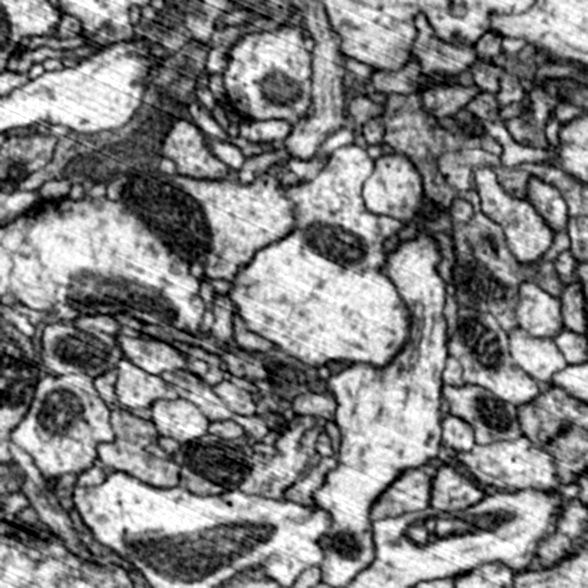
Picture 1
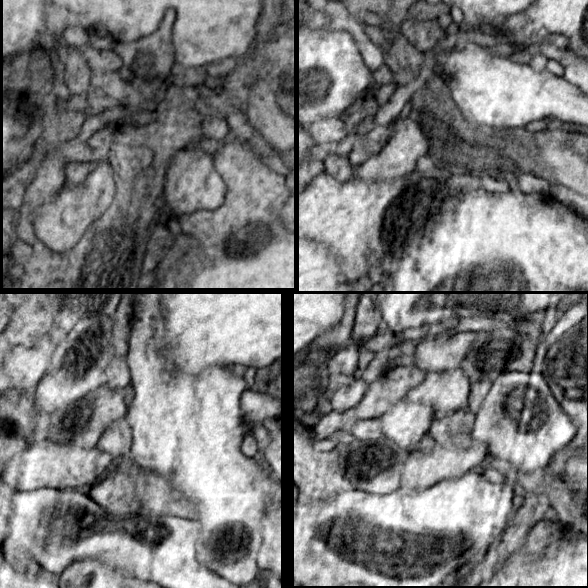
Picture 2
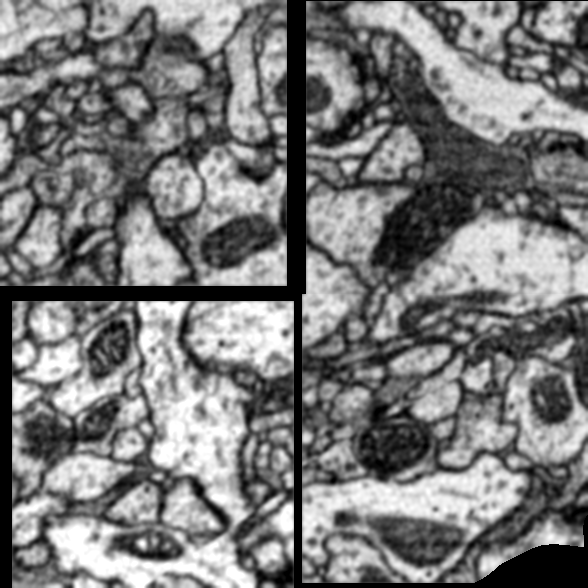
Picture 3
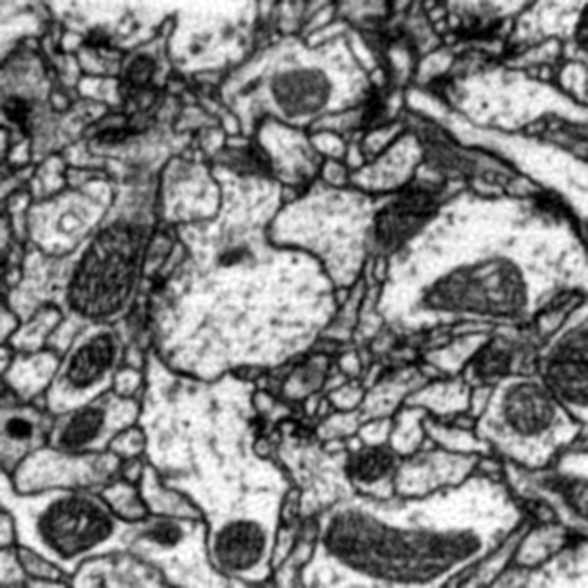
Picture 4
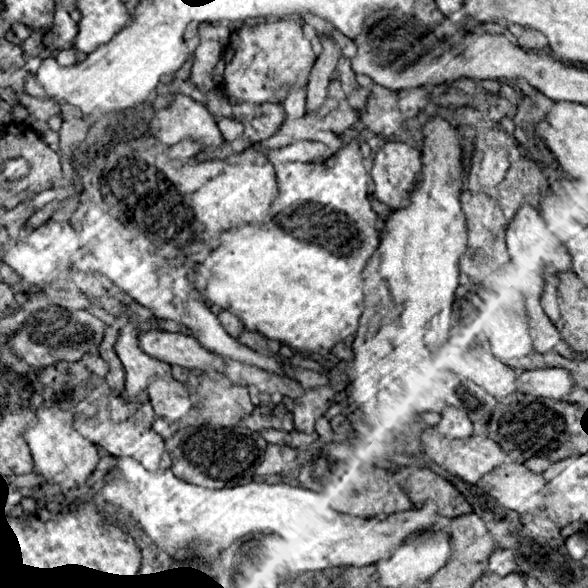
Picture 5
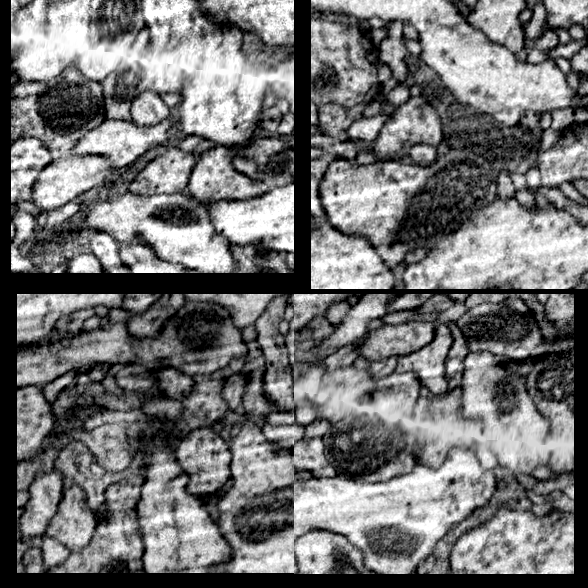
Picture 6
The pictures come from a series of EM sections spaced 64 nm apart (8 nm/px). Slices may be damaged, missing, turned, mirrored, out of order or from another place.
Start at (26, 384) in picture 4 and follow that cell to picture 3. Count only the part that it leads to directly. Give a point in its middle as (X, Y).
(57, 363)

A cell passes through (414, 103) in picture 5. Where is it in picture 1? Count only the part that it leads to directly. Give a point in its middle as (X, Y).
(442, 101)

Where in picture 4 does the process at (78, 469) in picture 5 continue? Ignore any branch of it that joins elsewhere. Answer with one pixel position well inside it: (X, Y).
(524, 423)

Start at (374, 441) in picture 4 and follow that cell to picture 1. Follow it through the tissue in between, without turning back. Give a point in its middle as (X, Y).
(227, 429)

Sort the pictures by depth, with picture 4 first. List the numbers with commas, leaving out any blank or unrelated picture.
4, 2, 1, 3, 6, 5

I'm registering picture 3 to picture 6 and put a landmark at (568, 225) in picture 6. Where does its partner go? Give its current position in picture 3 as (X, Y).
(557, 242)

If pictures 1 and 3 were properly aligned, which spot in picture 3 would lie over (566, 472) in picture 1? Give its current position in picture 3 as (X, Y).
(18, 488)

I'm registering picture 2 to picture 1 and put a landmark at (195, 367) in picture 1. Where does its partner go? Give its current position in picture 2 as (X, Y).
(390, 365)

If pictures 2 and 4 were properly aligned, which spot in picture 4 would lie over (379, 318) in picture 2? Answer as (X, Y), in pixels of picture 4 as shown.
(381, 320)

